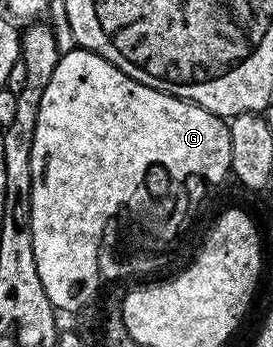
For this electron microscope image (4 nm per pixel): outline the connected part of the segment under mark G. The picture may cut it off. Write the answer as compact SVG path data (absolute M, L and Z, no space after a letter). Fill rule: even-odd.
M73 49L59 54L56 73L52 73L52 81L48 81L48 89L44 89L44 97L40 97L40 113L36 117L36 137L32 141L32 253L36 257L36 273L40 273L40 285L44 285L44 293L48 293L48 301L59 311L78 311L98 291L100 274L97 265L97 255L104 246L104 236L107 229L103 226L106 216L134 191L142 179L147 164L164 163L175 173L197 172L202 181L222 183L231 174L230 158L232 145L230 144L230 128L225 118L213 115L208 109L197 107L186 99L177 95L169 95L163 91L152 89L148 85L140 85L132 77L128 77L116 65L112 65L104 57L91 51Z

